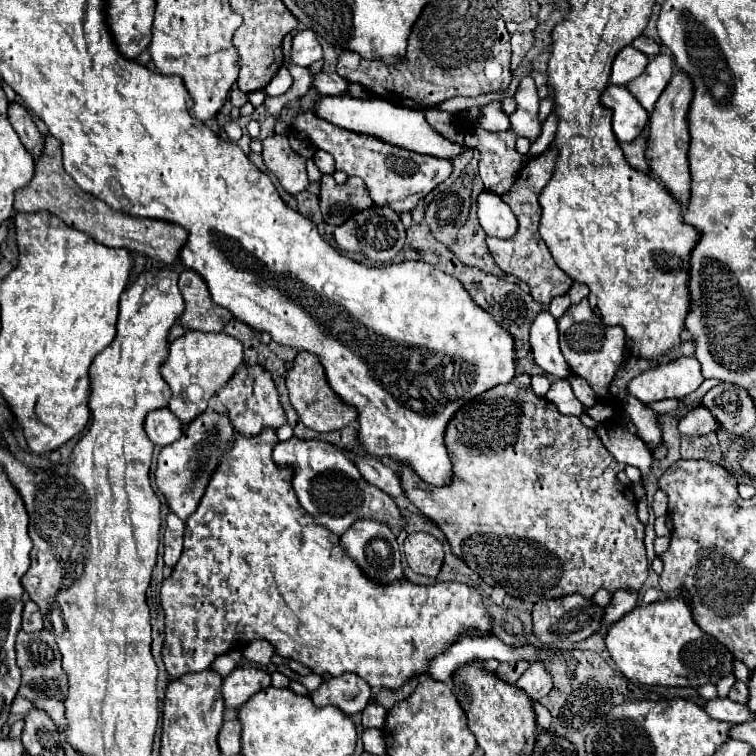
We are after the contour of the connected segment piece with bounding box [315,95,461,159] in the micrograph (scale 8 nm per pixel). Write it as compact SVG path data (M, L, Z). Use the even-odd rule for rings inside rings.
M351 95L323 97L319 101L319 105L315 107L315 115L319 115L321 119L327 119L329 123L339 125L343 129L375 135L375 137L379 137L387 143L393 143L393 145L399 145L399 147L405 147L405 149L413 149L413 151L419 151L419 153L425 153L425 155L453 159L461 151L461 145L451 143L449 139L445 139L443 135L439 135L437 131L433 131L429 127L423 111L397 107L397 105L391 105L389 101L383 101L383 99L361 101L361 99L355 99Z

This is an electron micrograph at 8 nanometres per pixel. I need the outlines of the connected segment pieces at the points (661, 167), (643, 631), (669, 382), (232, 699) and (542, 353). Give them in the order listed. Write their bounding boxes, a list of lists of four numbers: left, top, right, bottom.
[[647,71,691,205],[605,599,733,687],[627,357,703,405],[223,665,271,709],[531,311,571,379]]

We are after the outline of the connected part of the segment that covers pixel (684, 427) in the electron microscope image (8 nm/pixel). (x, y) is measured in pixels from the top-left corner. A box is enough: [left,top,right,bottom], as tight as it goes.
[679,407,719,435]

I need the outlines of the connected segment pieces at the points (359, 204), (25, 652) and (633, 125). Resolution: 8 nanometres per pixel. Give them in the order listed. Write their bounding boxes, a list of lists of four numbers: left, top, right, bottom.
[[321,175,375,225],[15,631,67,729],[603,85,649,143]]

